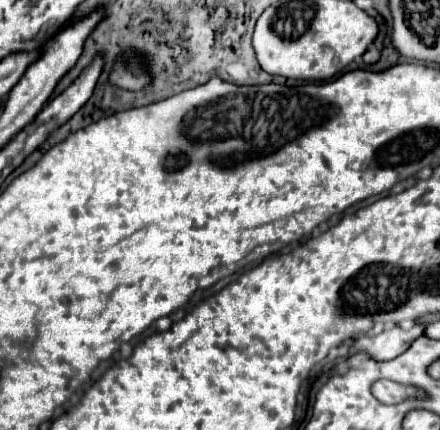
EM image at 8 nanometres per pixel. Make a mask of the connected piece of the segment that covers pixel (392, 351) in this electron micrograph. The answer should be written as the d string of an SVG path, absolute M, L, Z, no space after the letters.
M416 323L412 329L402 329L402 327L394 327L390 331L384 331L376 337L360 337L356 339L356 351L366 351L370 353L370 357L378 359L378 361L386 361L386 359L394 359L400 353L404 353L410 343L420 337L424 333L424 325Z

